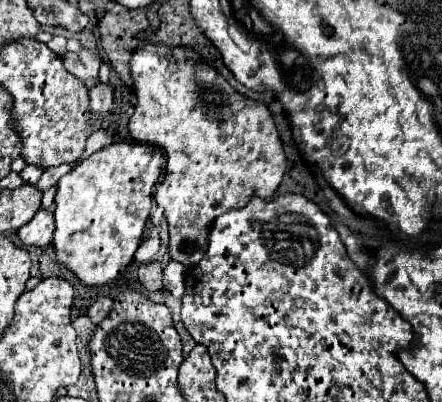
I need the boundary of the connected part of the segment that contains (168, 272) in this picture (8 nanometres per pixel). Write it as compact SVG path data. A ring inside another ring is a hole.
M169 261L167 267L163 269L163 277L167 281L167 289L175 299L183 297L183 289L185 289L185 267L177 261Z

